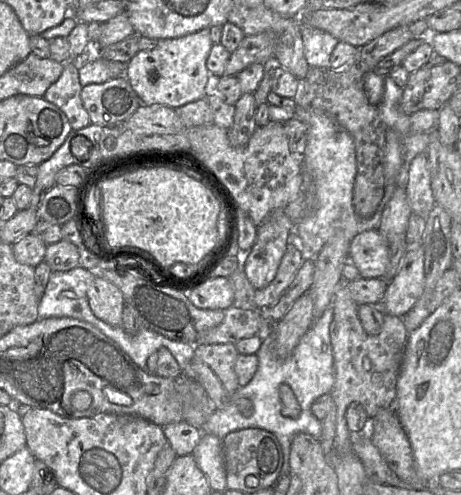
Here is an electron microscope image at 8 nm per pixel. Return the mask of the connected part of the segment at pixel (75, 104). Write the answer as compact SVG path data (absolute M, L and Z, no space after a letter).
M70 60L64 63L60 77L43 96L64 112L73 130L84 128L91 123L88 112L83 107L81 90L79 63Z

